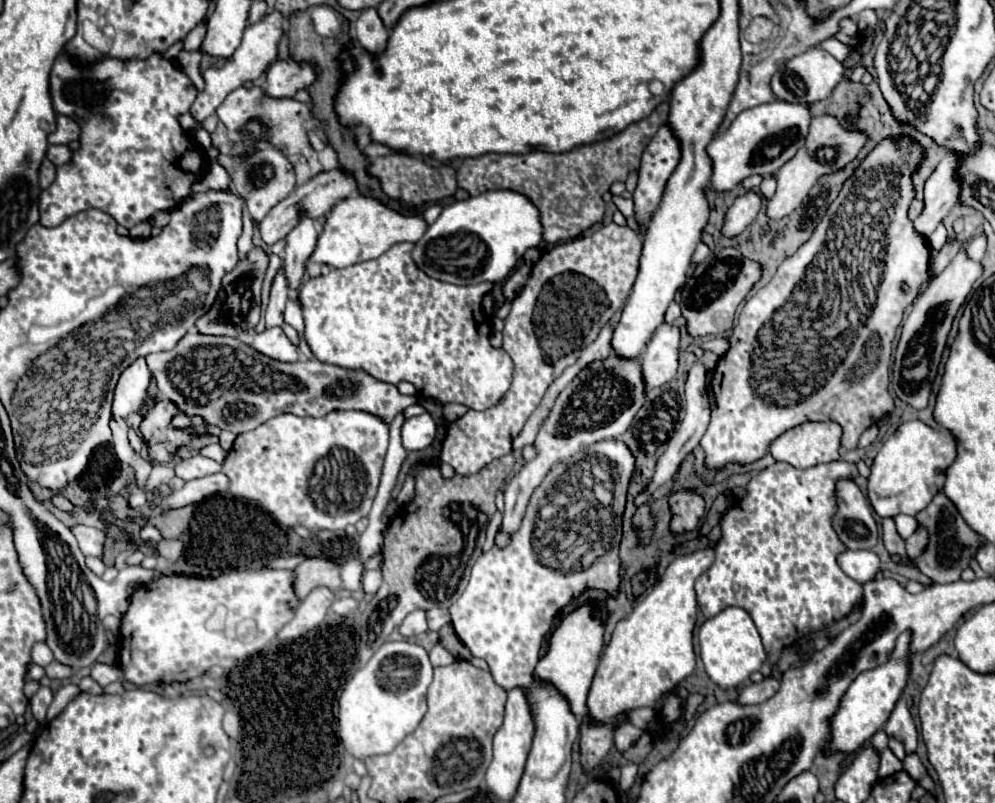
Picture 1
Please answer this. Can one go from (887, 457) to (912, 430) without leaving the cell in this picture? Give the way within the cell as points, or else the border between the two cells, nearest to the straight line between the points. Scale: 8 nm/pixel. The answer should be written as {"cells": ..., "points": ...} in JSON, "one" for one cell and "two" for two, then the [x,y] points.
{"cells":"one","points":[[901,443]]}

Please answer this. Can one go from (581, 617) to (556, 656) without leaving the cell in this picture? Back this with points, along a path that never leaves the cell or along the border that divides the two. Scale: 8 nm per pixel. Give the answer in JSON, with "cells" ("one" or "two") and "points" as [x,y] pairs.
{"cells":"one","points":[[567,637]]}

